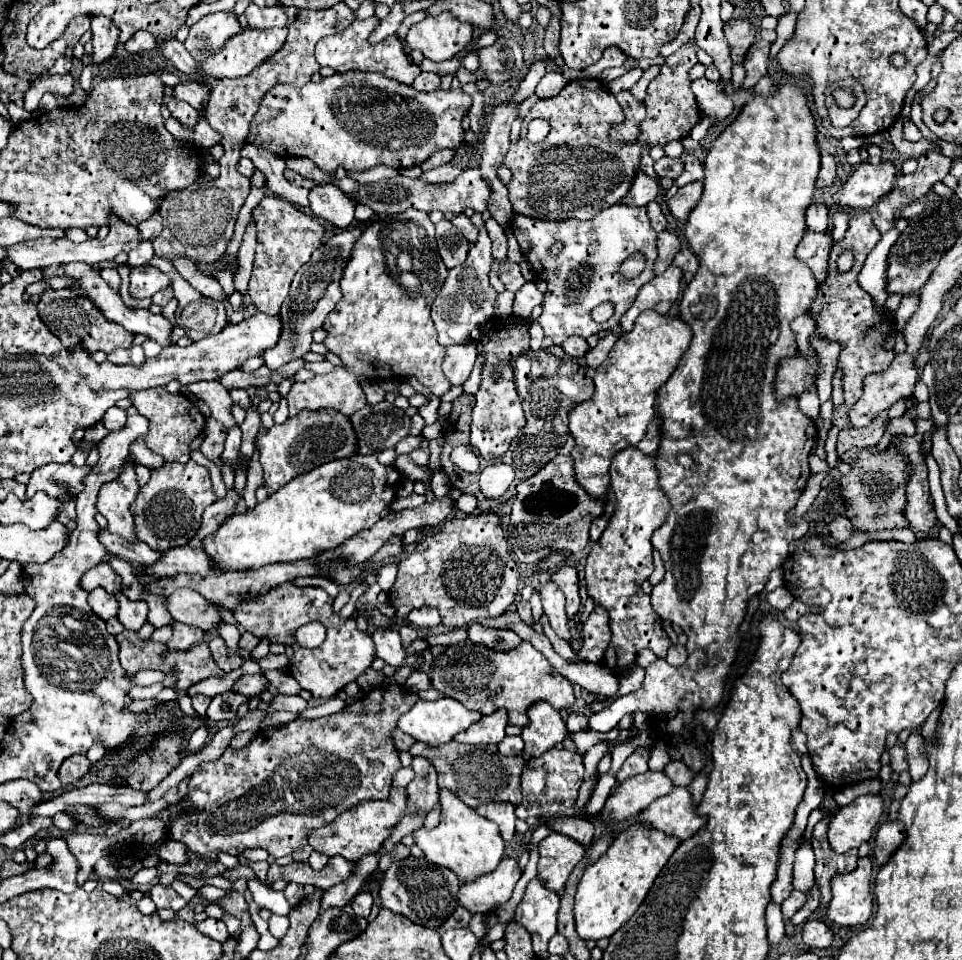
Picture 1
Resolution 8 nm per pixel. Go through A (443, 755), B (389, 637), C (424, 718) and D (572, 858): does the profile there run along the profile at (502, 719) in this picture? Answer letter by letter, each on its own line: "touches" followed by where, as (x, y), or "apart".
A: touches (474, 744)
B: apart
C: touches (468, 727)
D: apart

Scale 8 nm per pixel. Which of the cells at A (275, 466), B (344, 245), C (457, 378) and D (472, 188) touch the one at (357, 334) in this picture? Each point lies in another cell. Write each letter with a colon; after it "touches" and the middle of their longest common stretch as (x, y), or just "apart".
A: touches (318, 409)
B: touches (342, 273)
C: touches (442, 369)
D: touches (403, 212)

